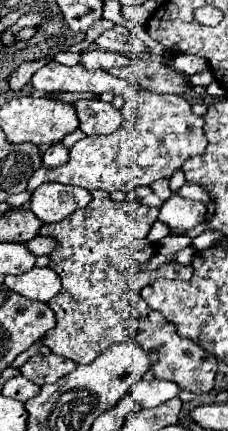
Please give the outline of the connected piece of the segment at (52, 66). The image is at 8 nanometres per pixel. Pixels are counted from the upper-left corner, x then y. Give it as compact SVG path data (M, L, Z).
M50 61L30 79L38 91L74 91L74 93L114 93L122 95L124 103L120 111L122 126L116 133L101 136L86 136L70 149L70 159L66 165L56 169L40 167L28 181L28 191L38 189L46 181L78 185L88 191L132 191L140 185L150 185L158 179L170 179L184 161L194 155L202 155L208 139L204 133L204 119L192 113L190 103L178 95L156 95L136 87L128 79L112 77L108 71L90 71L82 65L66 67L58 61Z

